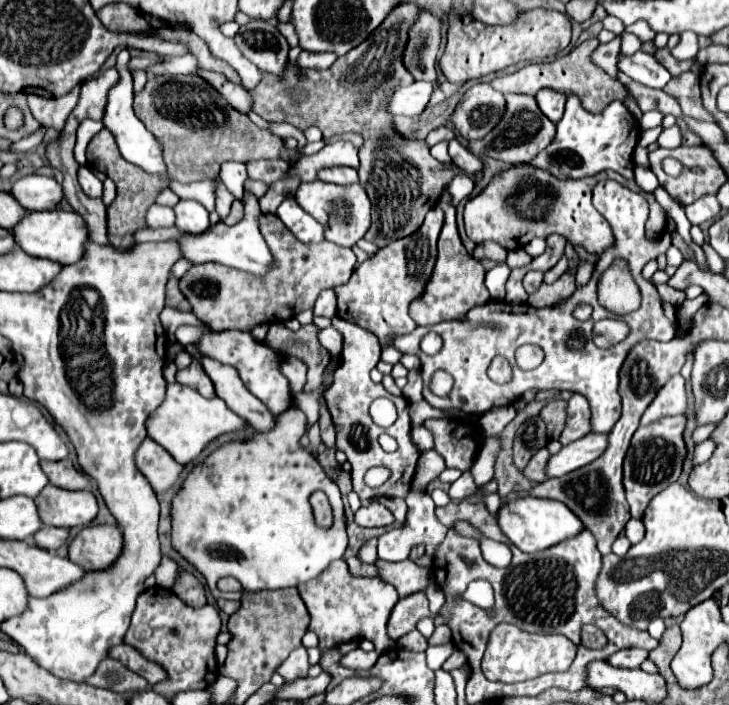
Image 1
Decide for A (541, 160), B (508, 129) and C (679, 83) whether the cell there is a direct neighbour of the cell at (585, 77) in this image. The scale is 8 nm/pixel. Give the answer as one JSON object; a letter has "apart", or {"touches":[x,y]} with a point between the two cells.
{"A":{"touches":[587,109]},"B":{"touches":[520,93]},"C":"apart"}

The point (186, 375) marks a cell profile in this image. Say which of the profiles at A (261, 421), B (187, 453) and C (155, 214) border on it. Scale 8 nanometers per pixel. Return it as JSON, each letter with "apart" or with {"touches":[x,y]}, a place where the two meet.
{"A":{"touches":[208,376]},"B":{"touches":[195,389]},"C":"apart"}

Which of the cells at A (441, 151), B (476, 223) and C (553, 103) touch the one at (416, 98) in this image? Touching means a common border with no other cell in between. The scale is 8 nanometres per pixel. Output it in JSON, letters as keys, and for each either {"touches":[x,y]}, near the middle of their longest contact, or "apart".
{"A":"apart","B":"apart","C":"apart"}

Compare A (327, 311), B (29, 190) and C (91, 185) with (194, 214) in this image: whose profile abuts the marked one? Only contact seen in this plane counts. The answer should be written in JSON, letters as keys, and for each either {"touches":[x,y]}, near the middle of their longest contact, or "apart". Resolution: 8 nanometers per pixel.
{"A":"apart","B":"apart","C":"apart"}

